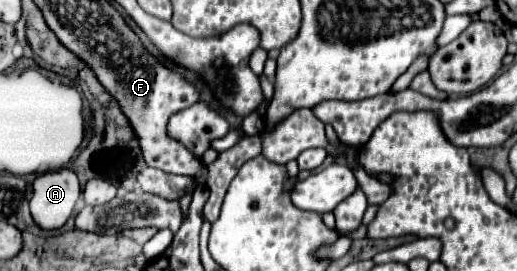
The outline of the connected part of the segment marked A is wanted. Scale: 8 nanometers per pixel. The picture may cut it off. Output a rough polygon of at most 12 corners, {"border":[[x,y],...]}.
{"border":[[70,168],[38,176],[30,200],[44,230],[64,226],[82,188]]}

